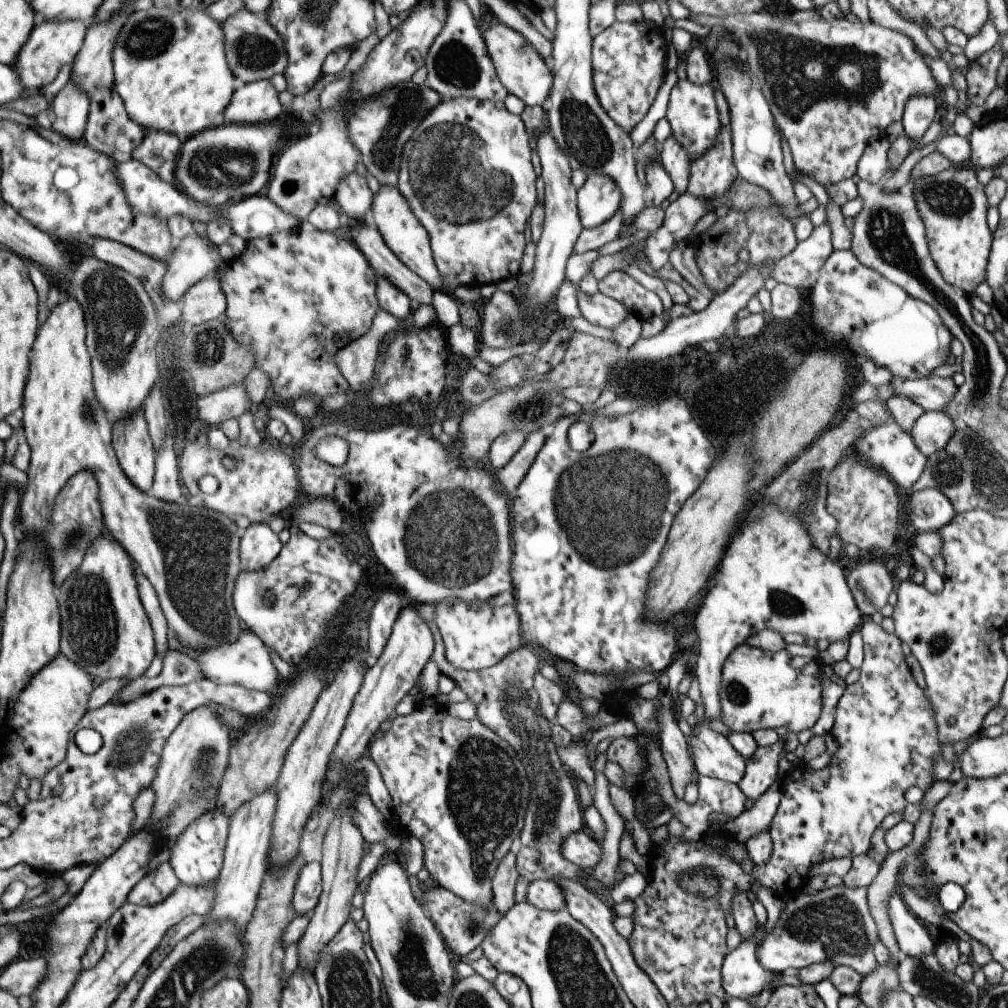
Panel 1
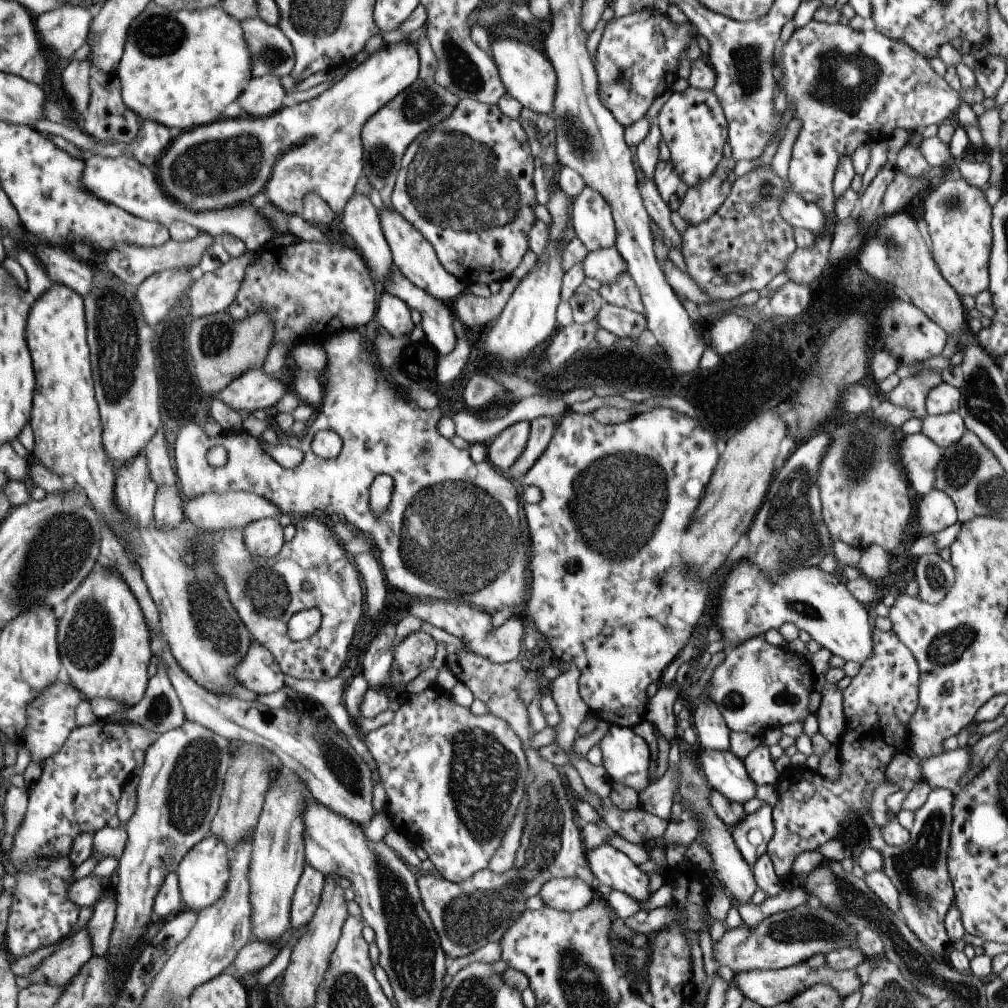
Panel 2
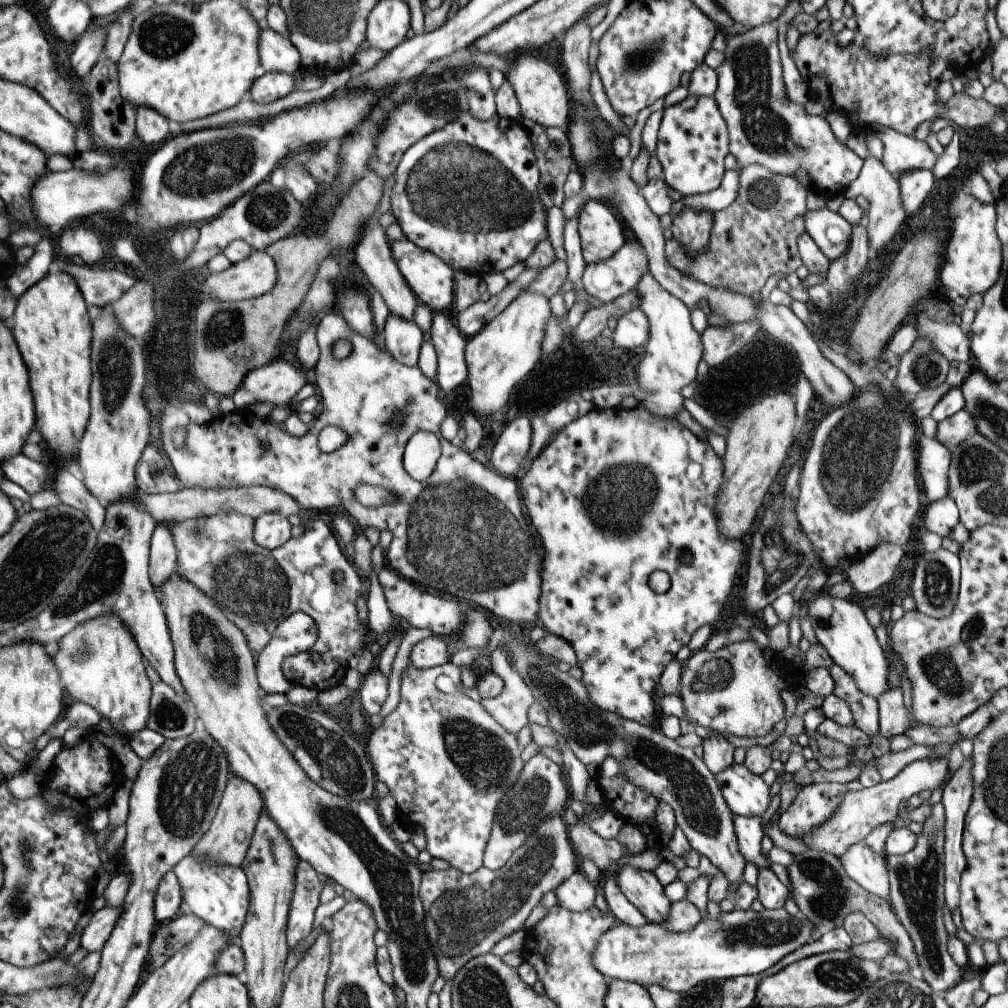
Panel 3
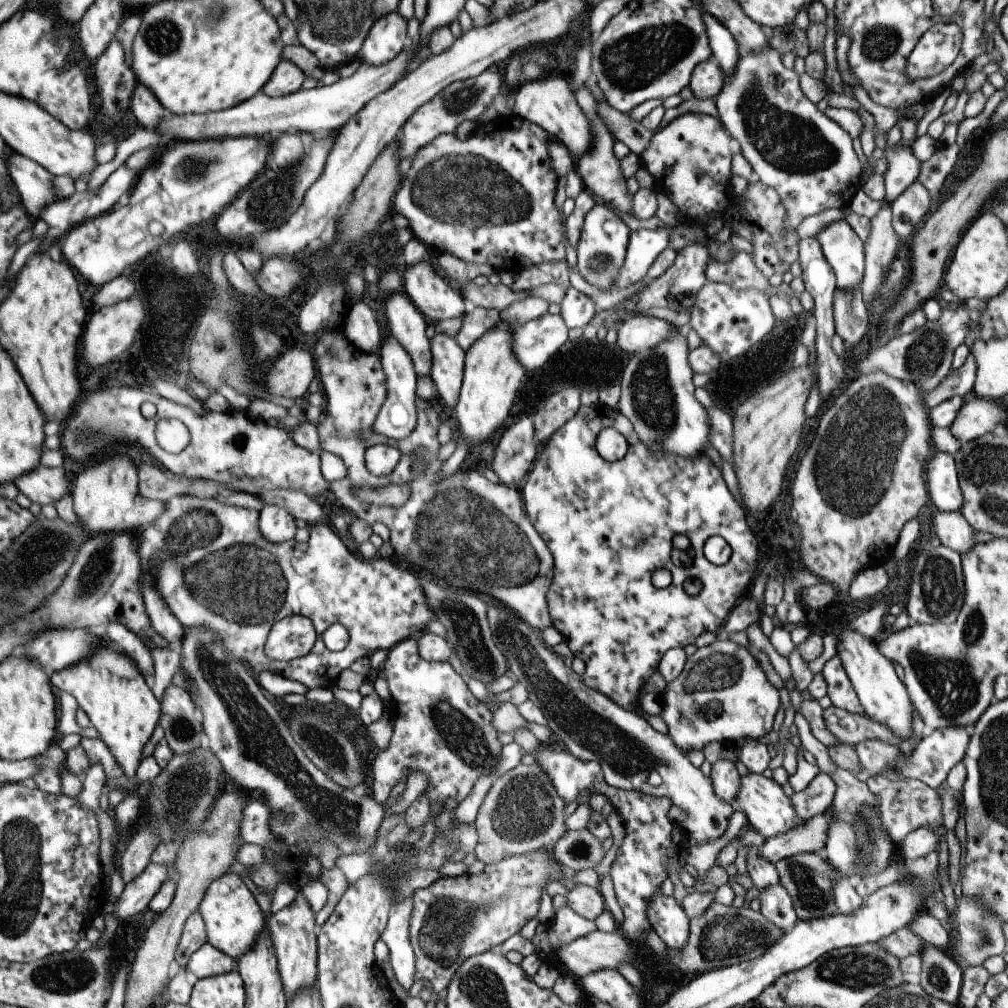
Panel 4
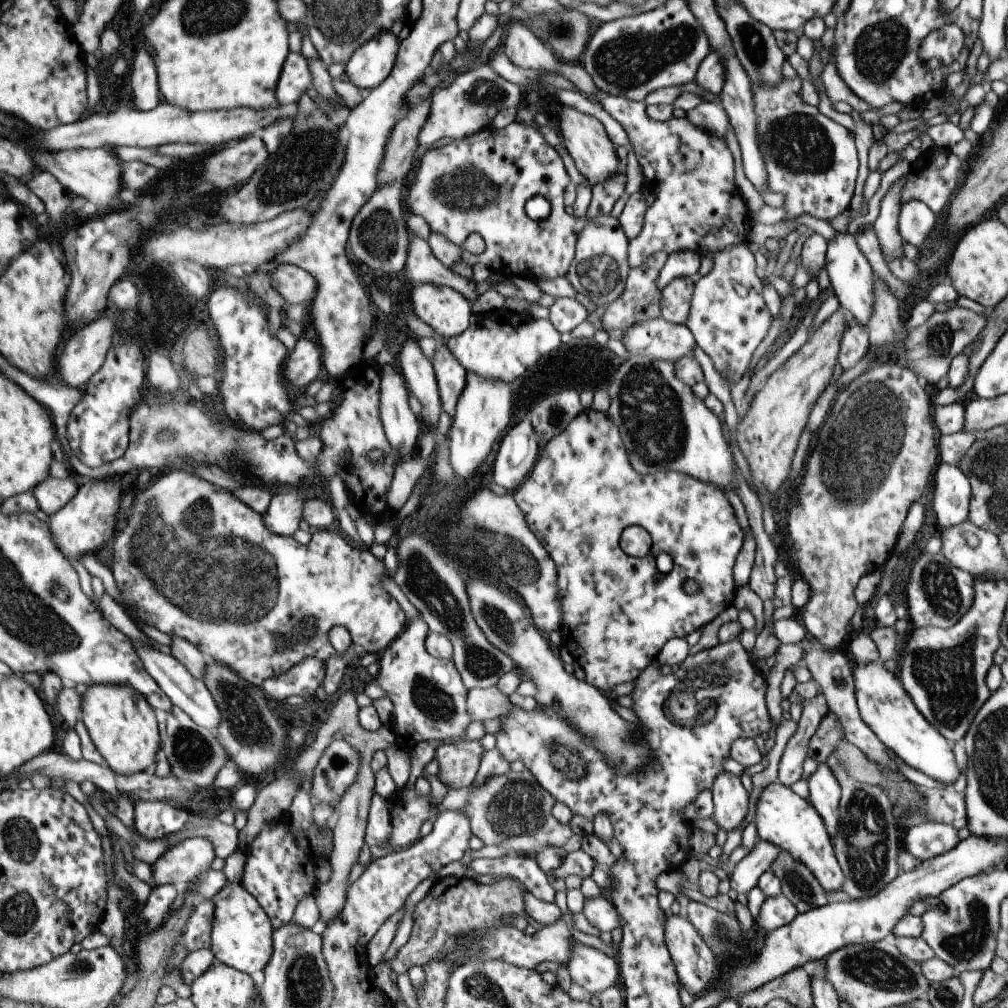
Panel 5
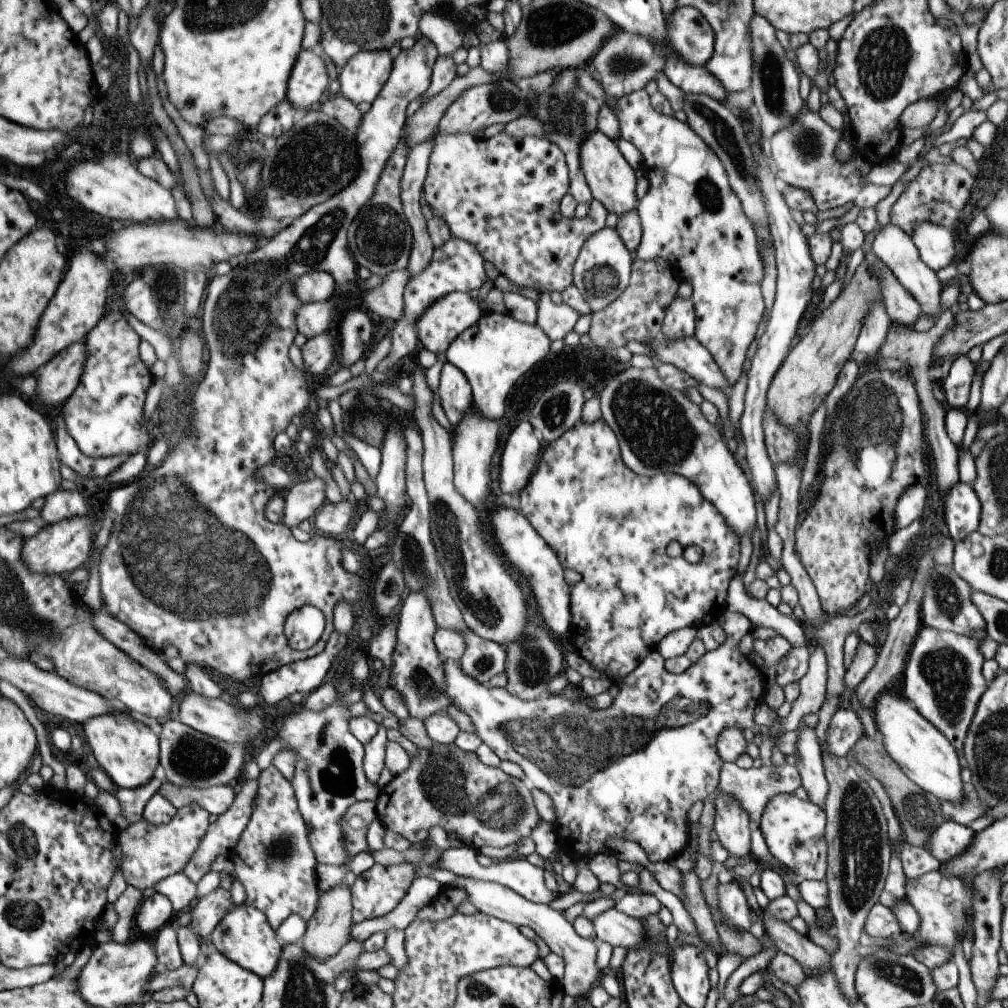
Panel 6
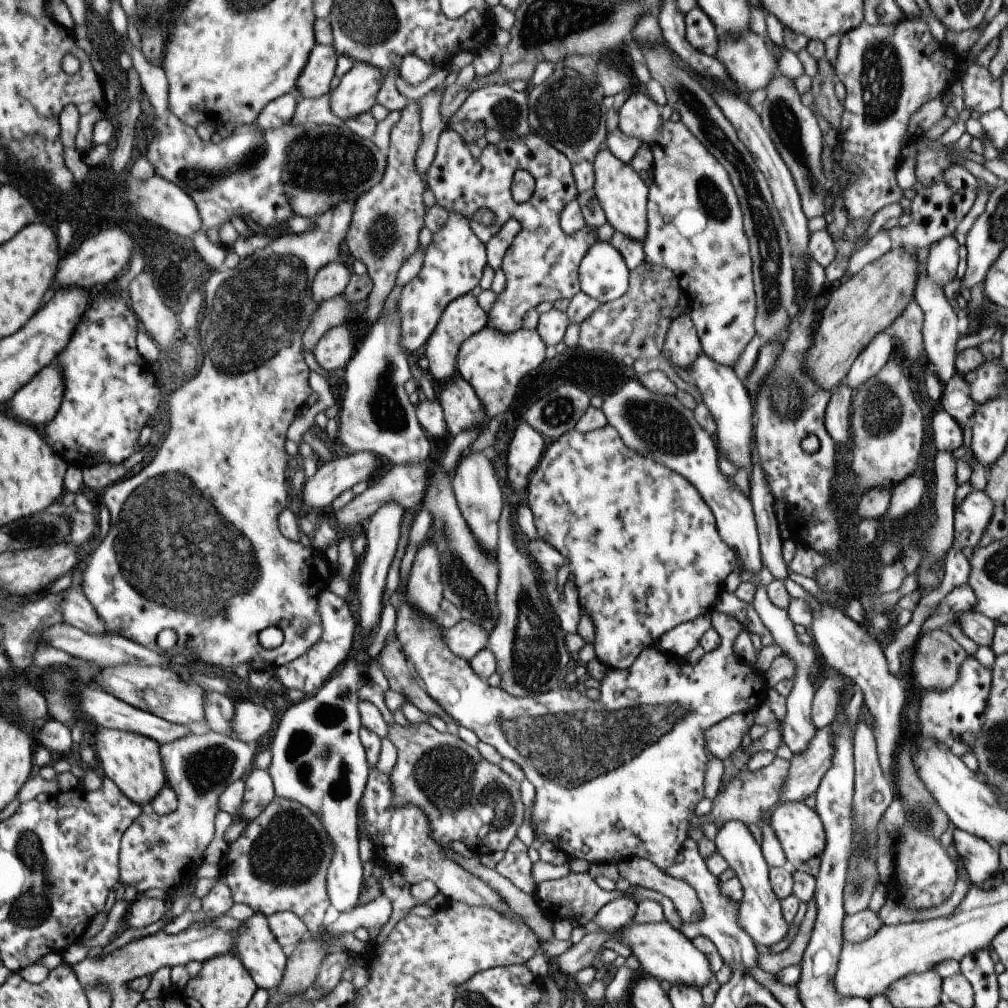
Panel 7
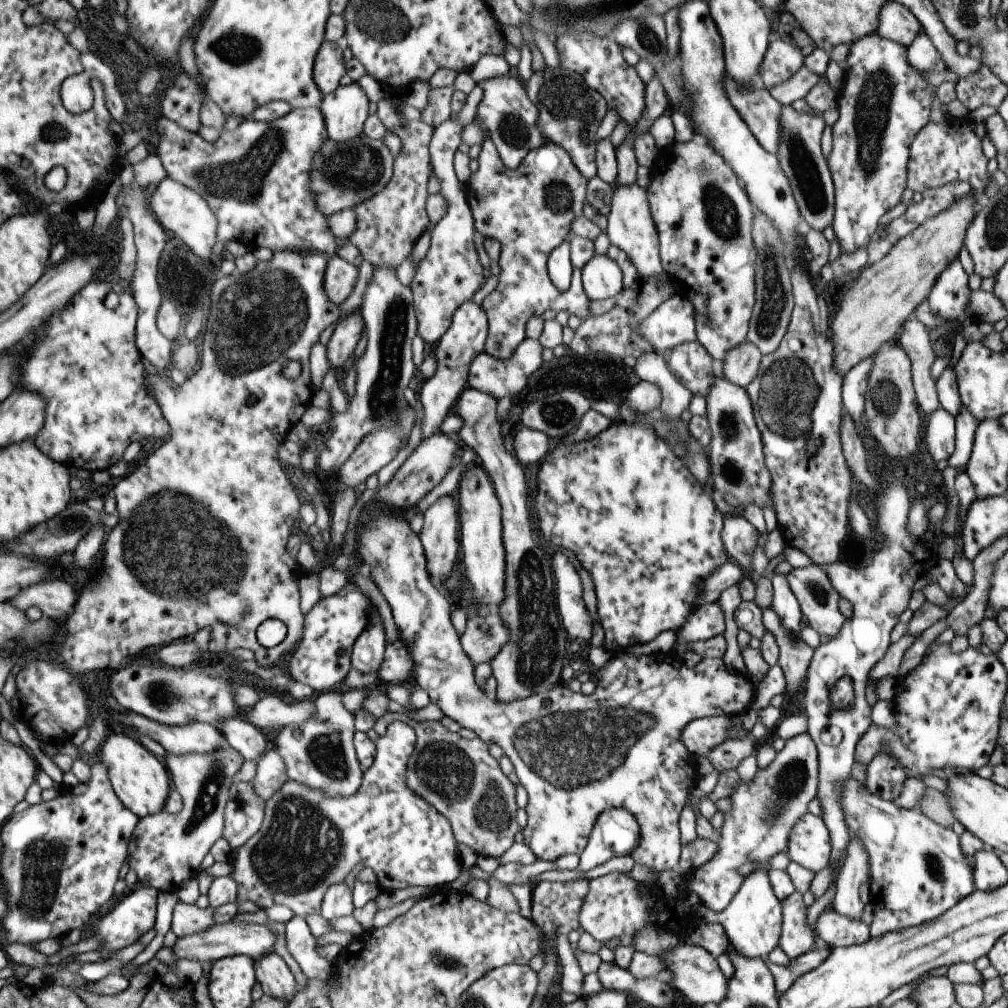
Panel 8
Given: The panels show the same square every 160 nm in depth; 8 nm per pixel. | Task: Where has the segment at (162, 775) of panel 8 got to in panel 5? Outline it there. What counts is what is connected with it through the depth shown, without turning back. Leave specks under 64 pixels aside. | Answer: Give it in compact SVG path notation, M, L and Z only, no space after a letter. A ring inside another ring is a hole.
M107 683L83 687L80 692L81 717L105 764L108 764L117 774L125 776L152 770L163 749L161 749L159 722L147 697L138 693L132 686Z

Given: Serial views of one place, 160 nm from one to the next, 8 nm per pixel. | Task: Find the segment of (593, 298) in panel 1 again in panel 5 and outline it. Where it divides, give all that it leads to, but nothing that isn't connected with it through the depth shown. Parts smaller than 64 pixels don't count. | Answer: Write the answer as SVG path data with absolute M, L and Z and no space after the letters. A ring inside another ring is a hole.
M661 316L632 324L622 331L620 341L628 356L668 361L691 355L695 346L693 335L685 325L670 323Z

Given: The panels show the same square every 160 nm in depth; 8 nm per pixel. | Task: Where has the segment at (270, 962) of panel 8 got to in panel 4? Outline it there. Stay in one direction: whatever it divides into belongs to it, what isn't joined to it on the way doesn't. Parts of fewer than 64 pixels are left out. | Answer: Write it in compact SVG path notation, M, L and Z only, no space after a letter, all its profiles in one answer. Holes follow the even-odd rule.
M239 869L222 871L220 877L208 888L201 901L199 912L208 930L208 942L235 960L246 954L265 930L265 920L253 894L239 877Z

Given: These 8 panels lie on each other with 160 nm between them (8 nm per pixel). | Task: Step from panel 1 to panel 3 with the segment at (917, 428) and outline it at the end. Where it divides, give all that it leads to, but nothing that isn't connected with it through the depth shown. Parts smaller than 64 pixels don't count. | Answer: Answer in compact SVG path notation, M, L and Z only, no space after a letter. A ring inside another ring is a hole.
M965 409L958 410L955 414L936 422L934 439L938 440L949 450L958 446L960 442L971 432L975 431L972 416Z

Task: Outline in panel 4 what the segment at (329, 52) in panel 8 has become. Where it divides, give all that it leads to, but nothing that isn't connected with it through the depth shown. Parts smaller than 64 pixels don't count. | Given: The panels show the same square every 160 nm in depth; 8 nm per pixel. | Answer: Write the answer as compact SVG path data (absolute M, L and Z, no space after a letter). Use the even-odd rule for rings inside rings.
M281 61L274 68L272 78L263 86L261 93L268 97L285 96L299 90L304 74L289 61Z

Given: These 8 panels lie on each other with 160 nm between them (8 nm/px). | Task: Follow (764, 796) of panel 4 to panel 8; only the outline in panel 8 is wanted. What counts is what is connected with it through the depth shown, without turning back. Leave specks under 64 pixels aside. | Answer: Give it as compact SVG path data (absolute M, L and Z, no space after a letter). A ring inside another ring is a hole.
M803 813L791 827L785 852L789 860L813 874L825 869L830 855L830 838L821 817Z

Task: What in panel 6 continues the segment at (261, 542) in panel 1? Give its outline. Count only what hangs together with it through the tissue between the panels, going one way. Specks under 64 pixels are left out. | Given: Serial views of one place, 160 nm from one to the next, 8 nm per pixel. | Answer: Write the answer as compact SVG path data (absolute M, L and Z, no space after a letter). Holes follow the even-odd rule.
M310 475L307 482L291 483L282 499L281 523L288 529L293 528L302 520L311 518L326 502L323 481Z

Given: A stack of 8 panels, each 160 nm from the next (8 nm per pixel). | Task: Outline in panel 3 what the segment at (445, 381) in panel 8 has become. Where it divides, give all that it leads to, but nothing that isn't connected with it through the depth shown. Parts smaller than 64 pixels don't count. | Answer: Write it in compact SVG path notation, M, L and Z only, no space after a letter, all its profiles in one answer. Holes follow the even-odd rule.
M404 235L399 240L390 240L389 246L401 276L405 279L417 301L428 306L431 312L447 310L451 306L451 302L453 302L454 295L453 268L446 265L429 251L417 247Z

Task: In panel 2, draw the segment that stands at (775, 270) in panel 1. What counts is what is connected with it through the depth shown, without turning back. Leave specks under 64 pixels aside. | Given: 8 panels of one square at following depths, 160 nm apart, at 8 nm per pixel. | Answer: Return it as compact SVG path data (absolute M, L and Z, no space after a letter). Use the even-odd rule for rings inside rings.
M809 20L807 24L804 24L802 27L799 27L798 29L795 29L789 39L786 42L778 42L777 47L775 48L774 55L772 56L772 66L774 67L774 70L776 72L775 74L775 82L776 82L776 90L774 94L774 98L777 96L777 89L781 88L783 92L785 92L785 98L786 98L786 104L793 104L793 113L792 113L792 118L797 118L799 122L801 122L801 126L799 126L798 134L796 136L796 139L793 143L792 146L792 151L791 151L791 156L790 160L788 162L788 182L787 186L791 188L791 190L796 194L796 195L801 195L803 192L811 192L811 194L815 194L817 196L817 201L816 205L823 211L823 214L827 214L831 219L836 217L834 216L834 197L833 197L833 192L831 191L831 180L833 178L833 172L835 172L835 168L837 168L837 164L839 164L839 160L843 158L843 156L851 156L854 153L854 150L858 147L858 145L862 145L865 143L870 143L871 141L879 141L884 139L890 132L896 127L903 128L908 132L913 132L915 131L923 131L925 126L929 126L929 124L935 124L938 125L940 122L943 122L943 120L947 120L951 114L955 114L956 110L958 109L958 106L963 103L960 93L957 93L955 90L951 89L947 83L948 83L948 78L947 77L940 77L937 75L929 66L927 58L925 58L923 55L917 54L917 52L913 51L911 47L908 47L903 41L898 41L892 38L889 38L888 36L885 36L882 32L876 31L875 28L871 28L870 26L865 26L861 29L852 29L848 24L839 24L837 23L824 23L824 22L819 22L816 20ZM817 235L812 247L796 249L788 256L782 272L785 273L789 281L798 285L807 285L817 280L827 267L827 255L832 236Z

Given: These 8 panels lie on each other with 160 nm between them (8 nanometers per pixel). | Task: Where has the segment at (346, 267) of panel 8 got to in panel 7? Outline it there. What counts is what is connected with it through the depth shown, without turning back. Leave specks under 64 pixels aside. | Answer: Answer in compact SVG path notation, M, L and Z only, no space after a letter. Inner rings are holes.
M341 261L321 267L310 284L310 296L318 304L343 293L349 280L349 270Z

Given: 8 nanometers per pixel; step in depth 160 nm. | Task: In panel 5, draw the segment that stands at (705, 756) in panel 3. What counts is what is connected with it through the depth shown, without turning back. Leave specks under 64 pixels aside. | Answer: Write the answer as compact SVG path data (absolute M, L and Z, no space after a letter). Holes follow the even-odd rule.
M721 771L712 780L712 820L726 832L741 824L746 812L748 795L737 775Z

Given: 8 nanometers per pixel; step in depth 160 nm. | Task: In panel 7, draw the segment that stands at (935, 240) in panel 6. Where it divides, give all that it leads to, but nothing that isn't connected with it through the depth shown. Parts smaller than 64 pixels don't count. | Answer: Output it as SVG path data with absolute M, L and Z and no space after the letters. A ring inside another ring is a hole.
M952 235L931 244L924 254L926 276L937 286L943 287L956 274L958 264L958 244Z

